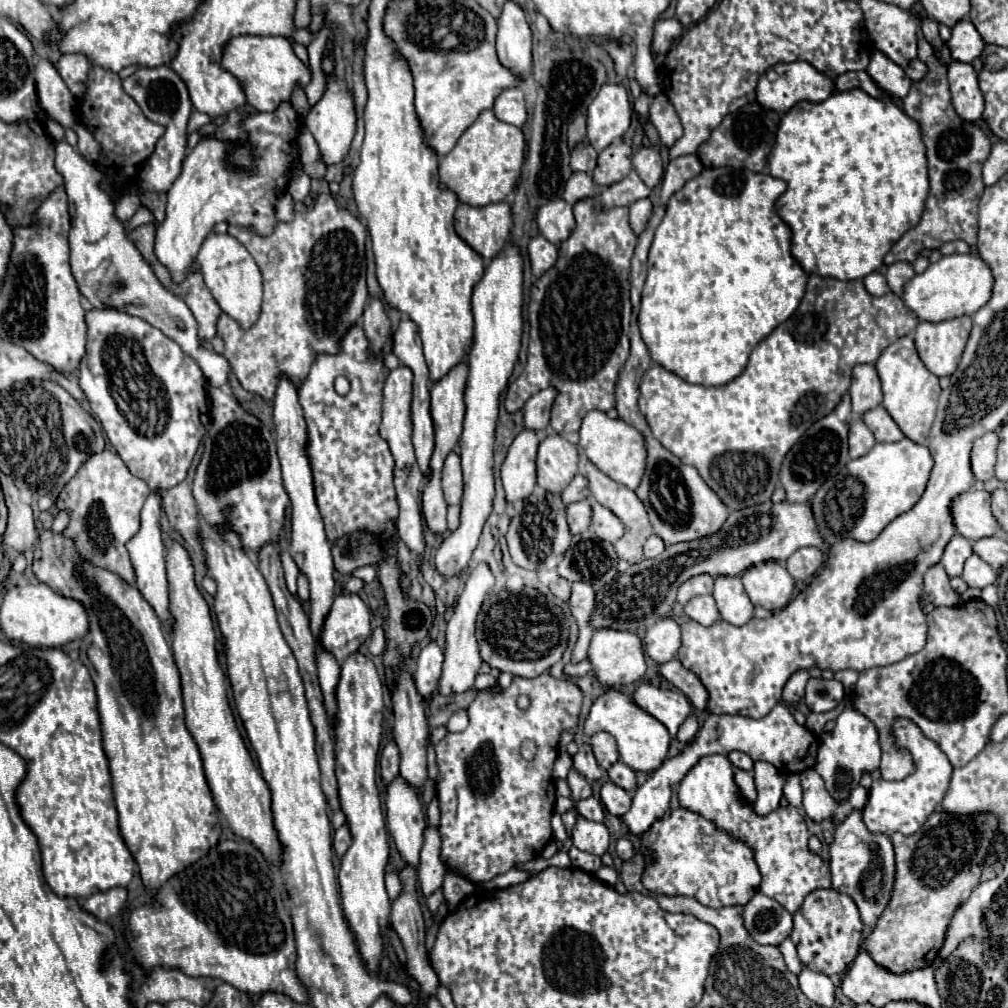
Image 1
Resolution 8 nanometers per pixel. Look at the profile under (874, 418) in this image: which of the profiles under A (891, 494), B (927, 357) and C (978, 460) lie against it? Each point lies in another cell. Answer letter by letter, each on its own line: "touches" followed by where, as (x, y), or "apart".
A: touches (890, 442)
B: apart
C: apart

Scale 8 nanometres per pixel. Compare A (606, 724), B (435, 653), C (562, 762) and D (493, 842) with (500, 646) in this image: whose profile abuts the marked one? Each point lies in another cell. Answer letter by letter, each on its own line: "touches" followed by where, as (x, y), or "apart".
A: apart
B: apart
C: apart
D: touches (531, 677)

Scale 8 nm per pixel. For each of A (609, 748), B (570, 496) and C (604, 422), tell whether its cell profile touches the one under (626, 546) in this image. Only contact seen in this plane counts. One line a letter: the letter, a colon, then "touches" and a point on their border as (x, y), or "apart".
A: apart
B: touches (588, 484)
C: touches (609, 476)

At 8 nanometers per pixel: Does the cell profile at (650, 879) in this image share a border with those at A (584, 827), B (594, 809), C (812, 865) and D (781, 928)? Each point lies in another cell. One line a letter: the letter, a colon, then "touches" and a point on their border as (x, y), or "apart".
A: apart
B: apart
C: touches (729, 836)
D: touches (750, 898)

